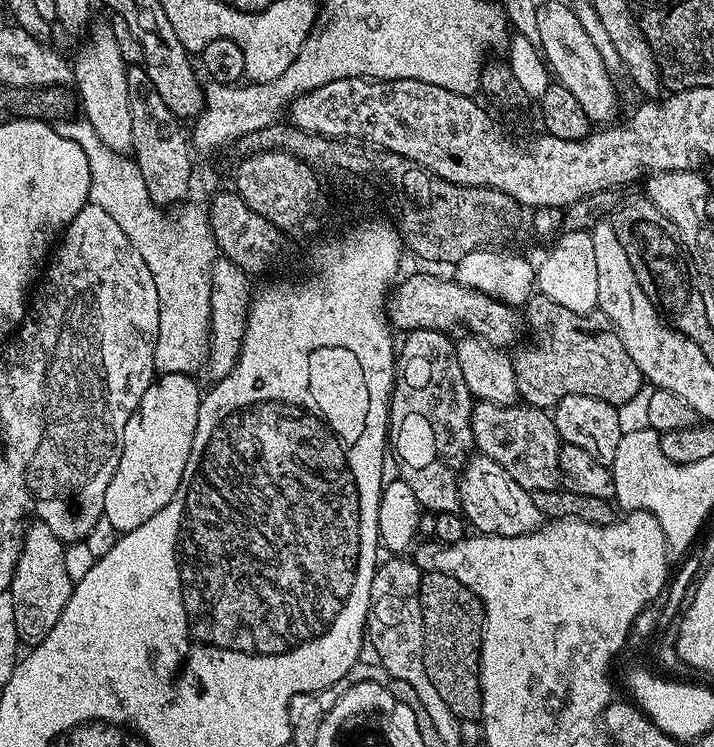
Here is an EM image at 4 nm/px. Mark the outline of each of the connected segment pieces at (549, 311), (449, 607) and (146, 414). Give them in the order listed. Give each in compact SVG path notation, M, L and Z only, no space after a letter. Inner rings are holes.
M539 294L529 295L526 303L528 303L528 320L526 316L528 345L525 348L517 347L516 357L511 357L510 360L513 374L516 375L516 391L525 405L552 410L555 409L557 402L567 396L589 396L619 406L634 398L642 387L642 377L638 366L634 366L634 358L626 354L626 346L622 346L615 332L611 330L583 332L582 329L575 328L572 325L574 314L566 310L566 306L558 306L558 302Z
M425 571L420 578L418 613L424 619L424 665L434 690L446 706L462 722L480 716L480 630L484 619L484 605L462 582L444 572Z
M183 372L157 375L124 428L120 461L114 478L110 478L110 486L106 486L104 498L103 516L109 519L117 534L150 522L174 498L174 490L184 481L182 470L186 470L186 458L190 458L202 399L202 390L192 379Z

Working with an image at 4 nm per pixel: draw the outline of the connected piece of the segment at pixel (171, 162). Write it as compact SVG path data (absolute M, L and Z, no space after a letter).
M143 66L129 67L128 96L130 107L130 126L132 156L139 166L147 192L156 204L168 206L168 203L186 196L189 178L194 174L194 167L184 150L180 150L180 130L177 117L162 102L161 96L150 82L148 70Z

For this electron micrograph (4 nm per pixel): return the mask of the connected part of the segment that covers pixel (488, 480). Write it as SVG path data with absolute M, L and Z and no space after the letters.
M483 454L473 455L463 469L458 481L458 508L463 519L471 527L473 524L477 533L486 536L524 536L527 532L535 532L542 523L532 493L518 486L505 468Z

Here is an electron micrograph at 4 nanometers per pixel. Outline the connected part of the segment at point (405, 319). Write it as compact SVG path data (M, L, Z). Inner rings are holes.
M416 272L409 280L402 280L391 289L386 300L386 319L393 329L401 328L401 333L414 332L418 328L432 328L436 332L448 334L451 333L451 328L465 324L466 327L473 328L471 331L477 337L496 350L511 349L519 336L521 339L521 317L519 320L512 309L515 307L509 306L505 301L494 300L489 296L480 296L478 299L477 293L456 283L455 279L443 280L428 272Z

